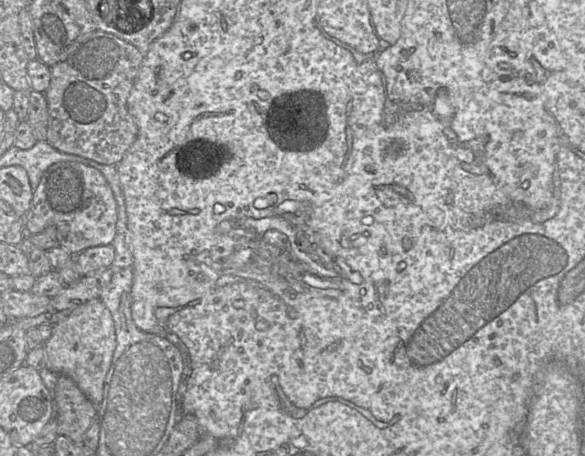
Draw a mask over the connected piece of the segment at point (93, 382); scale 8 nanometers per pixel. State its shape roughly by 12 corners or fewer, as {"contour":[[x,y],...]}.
{"contour":[[100,298],[54,324],[46,369],[96,405],[116,344]]}

